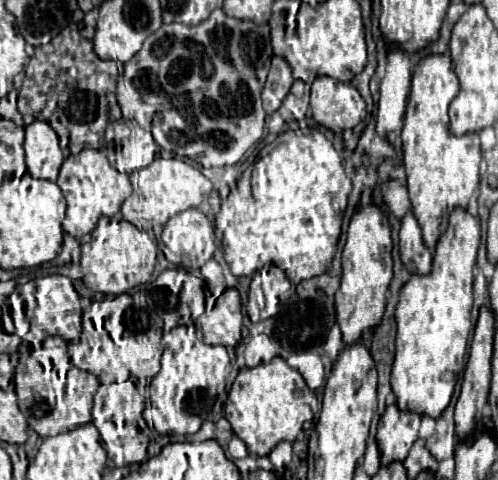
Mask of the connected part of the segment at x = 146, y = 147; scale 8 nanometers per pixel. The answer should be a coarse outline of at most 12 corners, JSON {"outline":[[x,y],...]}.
{"outline":[[137,122],[115,128],[115,168],[131,176],[157,154],[151,132]]}

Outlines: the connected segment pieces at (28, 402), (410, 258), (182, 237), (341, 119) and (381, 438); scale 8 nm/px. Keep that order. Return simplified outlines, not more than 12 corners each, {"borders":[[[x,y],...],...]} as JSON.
{"borders":[[[25,340],[13,378],[41,438],[91,422],[97,376],[68,343]],[[447,52],[425,54],[401,134],[411,210],[401,260],[431,252],[479,184],[479,134],[453,136],[459,80]],[[197,208],[163,228],[165,258],[187,272],[217,250],[213,224]],[[319,76],[311,112],[333,132],[365,116],[353,84]],[[389,404],[379,420],[381,462],[405,460],[419,418]]]}

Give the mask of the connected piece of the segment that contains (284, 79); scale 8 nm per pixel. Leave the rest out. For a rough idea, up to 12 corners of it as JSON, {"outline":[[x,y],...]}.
{"outline":[[273,56],[263,88],[269,116],[289,94],[293,76],[283,58]]}

